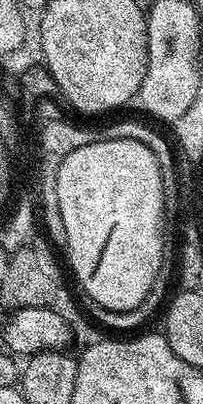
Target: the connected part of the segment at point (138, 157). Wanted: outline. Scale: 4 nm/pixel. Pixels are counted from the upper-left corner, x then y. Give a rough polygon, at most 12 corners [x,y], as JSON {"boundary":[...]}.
{"boundary":[[127,136],[58,168],[66,254],[95,305],[146,299],[166,239],[158,160]]}

